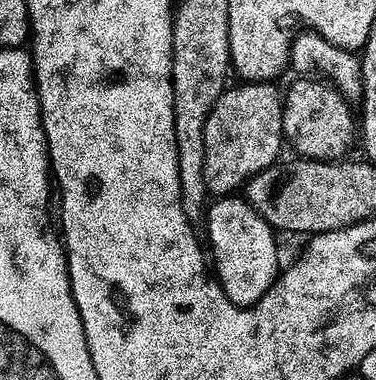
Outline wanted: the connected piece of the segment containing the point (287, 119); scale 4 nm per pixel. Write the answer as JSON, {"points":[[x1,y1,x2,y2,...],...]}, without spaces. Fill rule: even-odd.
{"points":[[297,76,283,90,281,108,281,132,286,143,297,149,303,158,337,160,349,150,353,138,358,137,359,126,355,121,355,110,337,87,317,76]]}

